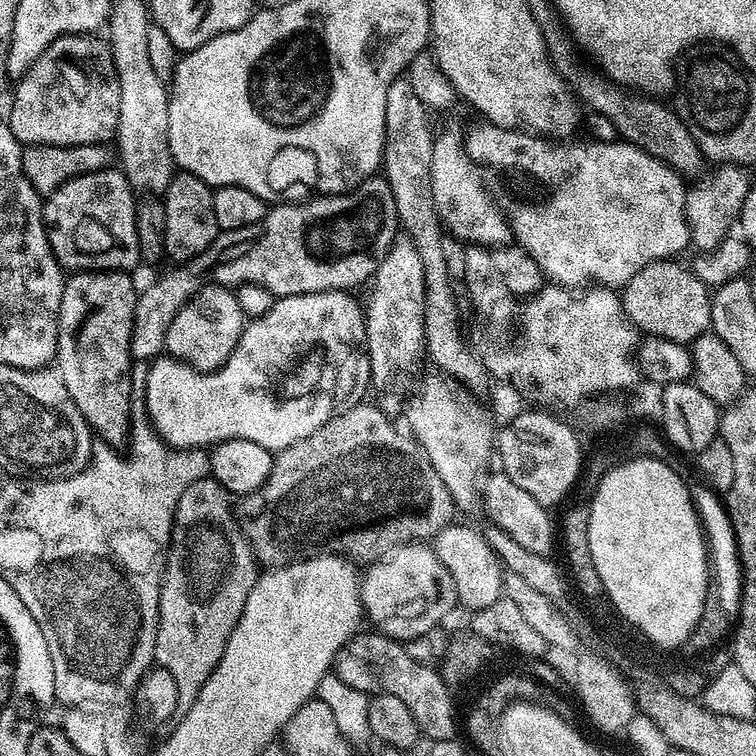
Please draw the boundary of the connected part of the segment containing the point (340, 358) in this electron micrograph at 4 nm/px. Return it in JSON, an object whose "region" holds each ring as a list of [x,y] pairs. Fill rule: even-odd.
{"region":[[[345,290],[343,292],[319,292],[318,294],[279,297],[275,306],[268,313],[245,323],[244,333],[240,336],[238,346],[228,355],[226,363],[213,372],[199,372],[196,368],[185,364],[184,361],[174,360],[167,354],[153,359],[147,365],[144,377],[144,401],[148,407],[148,418],[152,421],[152,426],[161,440],[173,450],[185,450],[187,448],[204,450],[209,446],[222,443],[223,440],[242,438],[250,442],[258,442],[258,446],[262,446],[275,454],[286,446],[294,446],[294,442],[302,442],[302,438],[310,438],[310,434],[314,434],[314,430],[318,430],[318,426],[326,426],[326,422],[330,422],[330,418],[334,418],[361,403],[365,399],[364,391],[369,391],[372,371],[368,361],[368,346],[364,343],[366,338],[364,308],[361,301],[359,304],[352,296],[355,295],[351,291]]]}

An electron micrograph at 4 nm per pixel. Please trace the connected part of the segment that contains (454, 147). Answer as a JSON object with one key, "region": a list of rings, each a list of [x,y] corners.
{"region":[[[448,128],[441,136],[439,133],[433,139],[430,190],[441,225],[457,240],[483,245],[487,249],[498,248],[513,239],[510,220],[505,213],[503,216],[496,209],[496,204],[488,197],[479,175],[481,176],[481,173],[477,165],[473,164],[468,153],[464,151],[462,132],[456,128]]]}

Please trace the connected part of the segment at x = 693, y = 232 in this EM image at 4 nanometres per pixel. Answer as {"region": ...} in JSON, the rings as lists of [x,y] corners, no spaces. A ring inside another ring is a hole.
{"region":[[[726,164],[709,171],[699,182],[684,193],[684,213],[688,223],[688,238],[691,247],[701,253],[713,252],[733,231],[740,219],[740,211],[748,193],[749,169],[744,166]],[[705,179],[705,180],[704,180]],[[704,180],[704,181],[703,181]]]}

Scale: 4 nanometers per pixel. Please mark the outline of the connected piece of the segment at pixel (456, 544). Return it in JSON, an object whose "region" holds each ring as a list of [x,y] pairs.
{"region":[[[453,522],[447,524],[437,536],[432,537],[430,547],[436,553],[438,562],[446,566],[454,582],[456,599],[461,605],[465,604],[468,610],[477,612],[501,599],[505,571],[502,569],[496,551],[488,545],[487,535],[483,531],[479,532],[478,529],[471,528],[468,524]]]}

